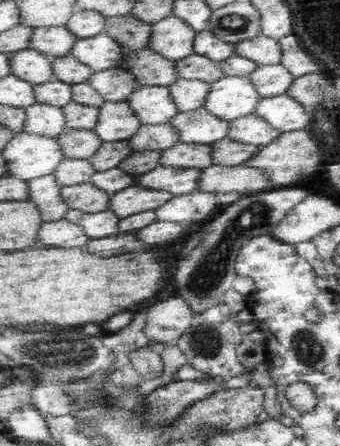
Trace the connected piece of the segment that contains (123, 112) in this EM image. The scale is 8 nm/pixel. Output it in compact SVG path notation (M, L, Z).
M128 101L105 102L100 109L100 120L95 130L102 141L128 140L143 125Z

